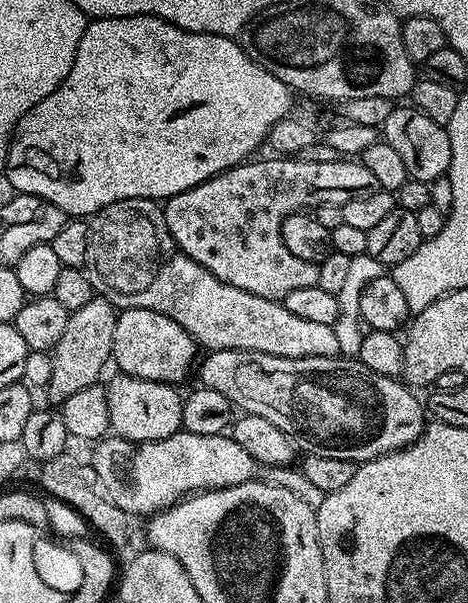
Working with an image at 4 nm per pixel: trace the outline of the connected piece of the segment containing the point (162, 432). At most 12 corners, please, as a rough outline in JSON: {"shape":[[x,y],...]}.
{"shape":[[122,373],[106,382],[111,433],[153,442],[180,433],[175,385]]}

